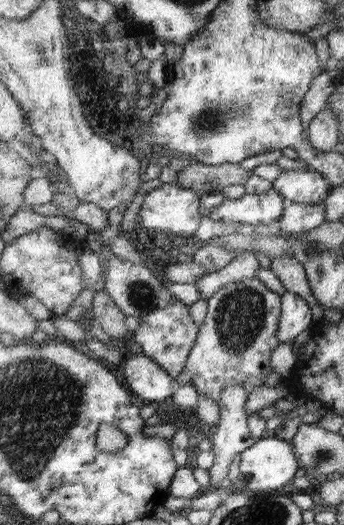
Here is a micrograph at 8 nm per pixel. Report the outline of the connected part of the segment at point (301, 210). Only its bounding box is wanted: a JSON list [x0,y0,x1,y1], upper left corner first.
[280,199,327,234]

